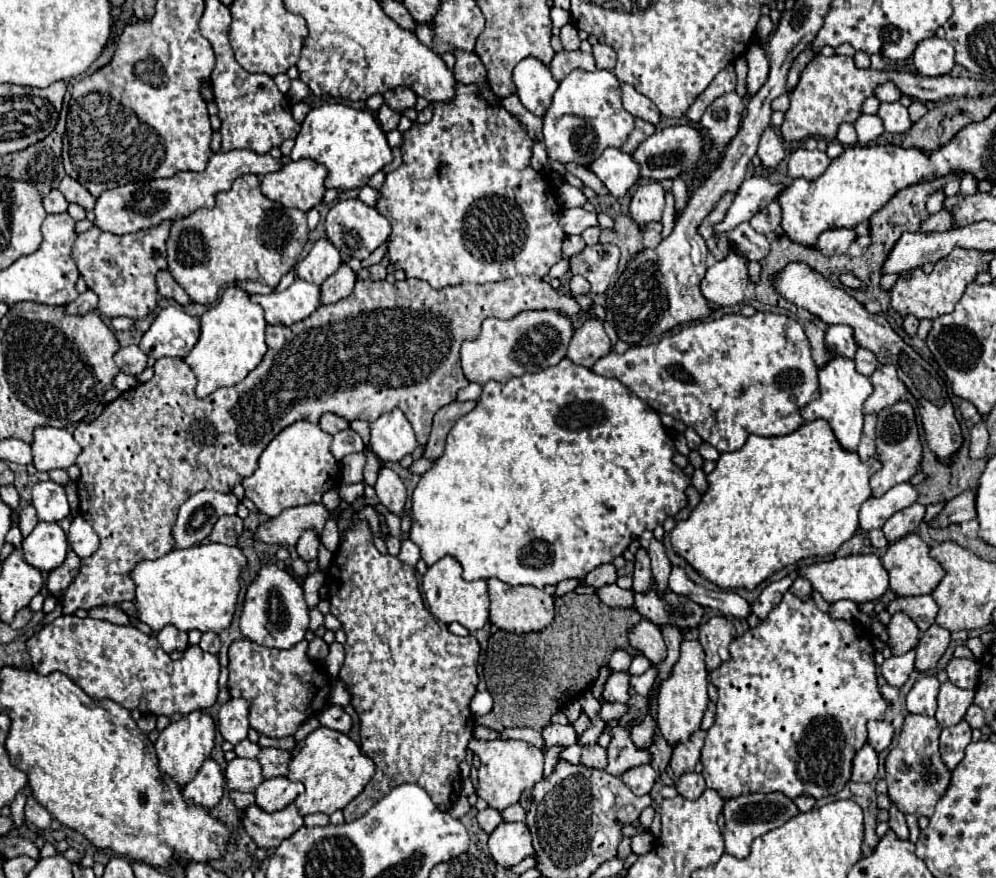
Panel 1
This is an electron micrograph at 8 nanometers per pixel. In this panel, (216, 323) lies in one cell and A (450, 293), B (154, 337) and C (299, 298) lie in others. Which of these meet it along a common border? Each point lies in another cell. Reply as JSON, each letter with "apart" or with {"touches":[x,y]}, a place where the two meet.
{"A":{"touches":[228,385]},"B":{"touches":[197,338]},"C":{"touches":[261,307]}}

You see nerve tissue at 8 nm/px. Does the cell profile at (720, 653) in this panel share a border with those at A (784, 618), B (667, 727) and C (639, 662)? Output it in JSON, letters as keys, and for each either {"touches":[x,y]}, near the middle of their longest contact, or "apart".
{"A":{"touches":[729,655]},"B":{"touches":[704,655]},"C":"apart"}

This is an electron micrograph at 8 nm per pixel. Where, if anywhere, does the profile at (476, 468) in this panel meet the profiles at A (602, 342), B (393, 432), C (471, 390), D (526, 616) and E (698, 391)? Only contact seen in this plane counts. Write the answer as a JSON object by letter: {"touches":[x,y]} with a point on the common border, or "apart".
{"A":{"touches":[578,363]},"B":"apart","C":{"touches":[481,392]},"D":{"touches":[515,585]},"E":{"touches":[628,388]}}

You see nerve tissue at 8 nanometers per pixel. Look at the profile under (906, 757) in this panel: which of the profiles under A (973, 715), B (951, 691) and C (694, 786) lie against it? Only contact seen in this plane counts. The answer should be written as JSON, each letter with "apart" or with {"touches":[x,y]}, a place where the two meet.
{"A":"apart","B":{"touches":[937,722]},"C":"apart"}

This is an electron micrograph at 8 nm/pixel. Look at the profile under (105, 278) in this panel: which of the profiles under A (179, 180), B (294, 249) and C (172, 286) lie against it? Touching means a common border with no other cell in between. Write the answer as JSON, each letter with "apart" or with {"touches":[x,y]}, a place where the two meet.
{"A":{"touches":[132,231]},"B":{"touches":[166,246]},"C":{"touches":[155,280]}}

